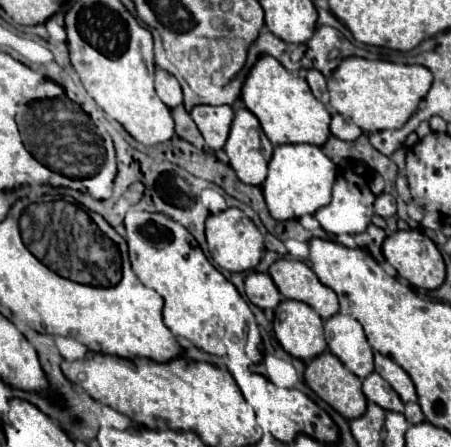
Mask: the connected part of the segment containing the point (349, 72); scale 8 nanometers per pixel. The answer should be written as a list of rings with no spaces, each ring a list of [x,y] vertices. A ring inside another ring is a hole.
[[[346,57],[328,77],[330,105],[336,113],[350,117],[362,131],[400,129],[432,85],[432,73],[422,65],[400,64],[387,60]]]

